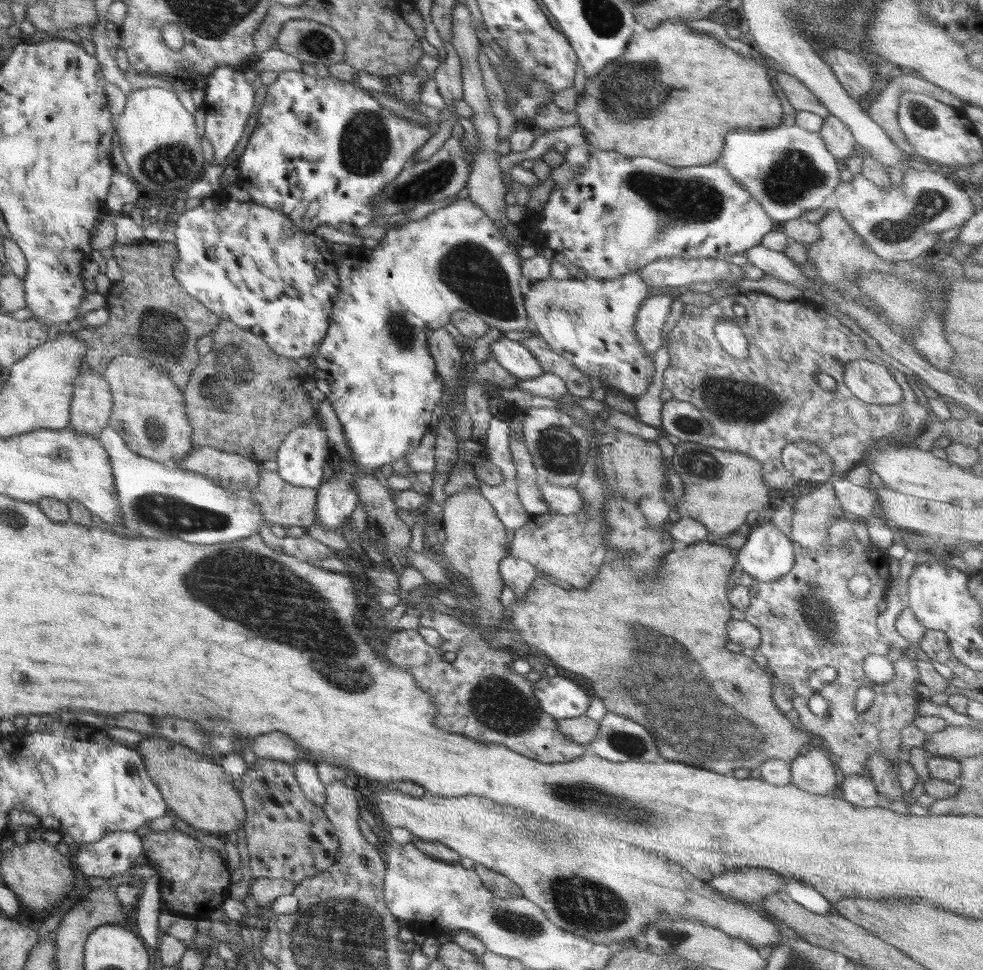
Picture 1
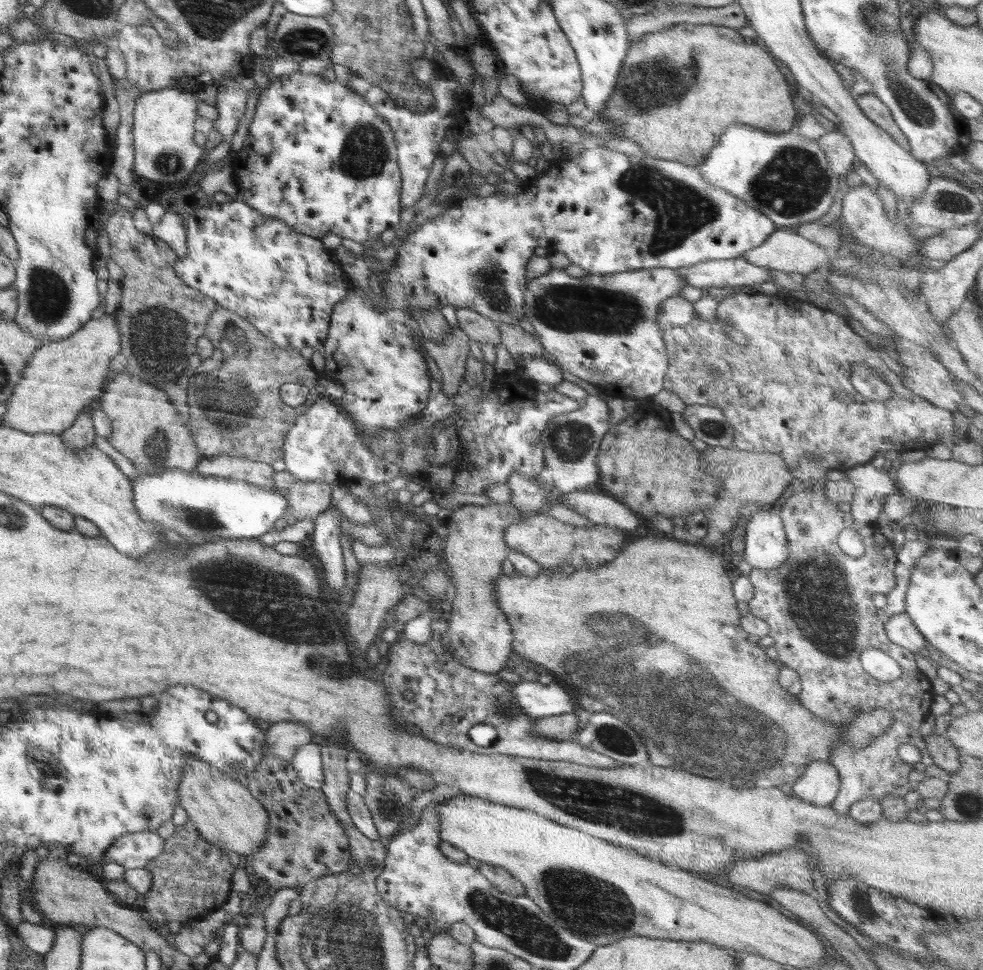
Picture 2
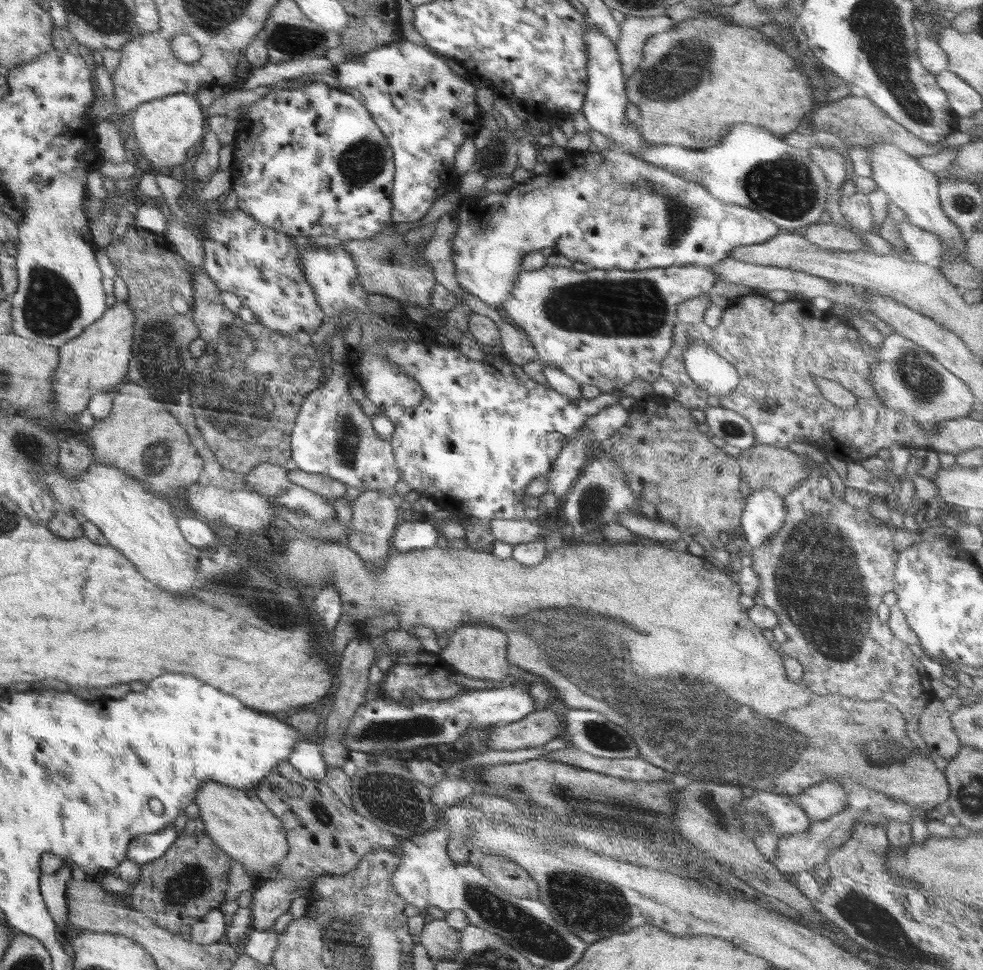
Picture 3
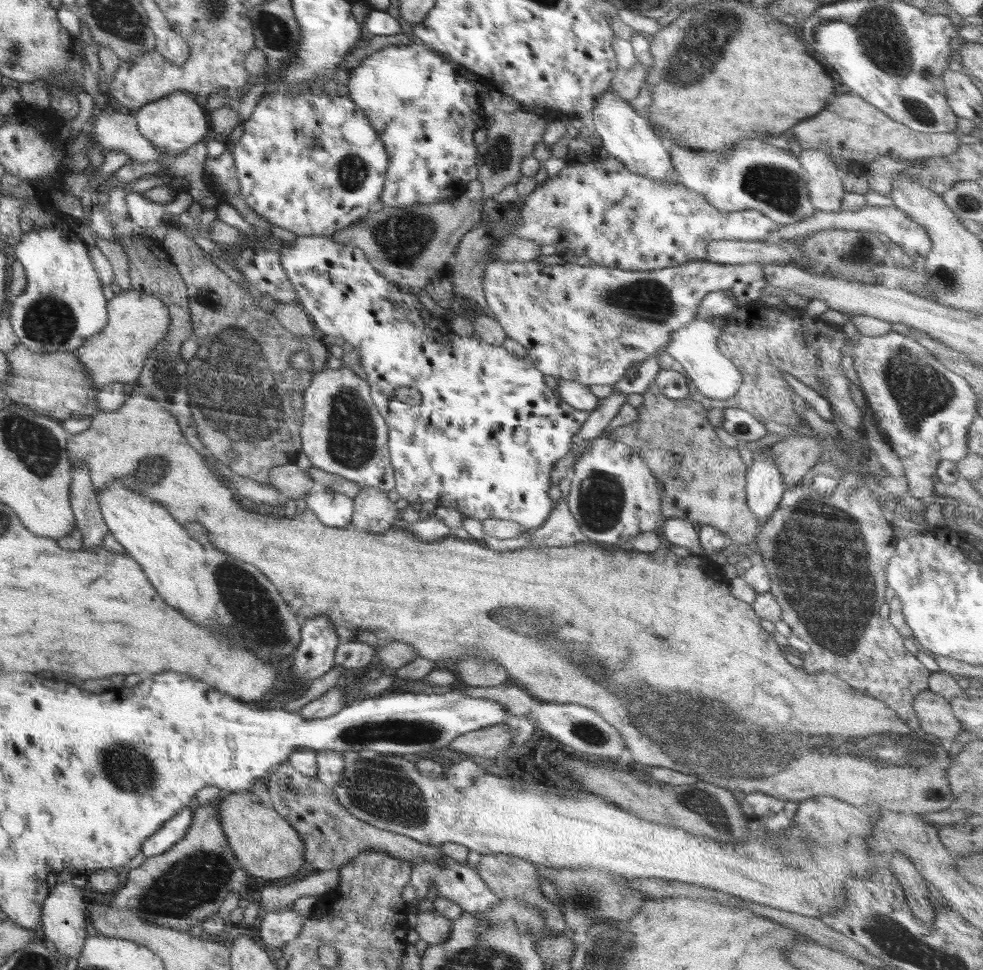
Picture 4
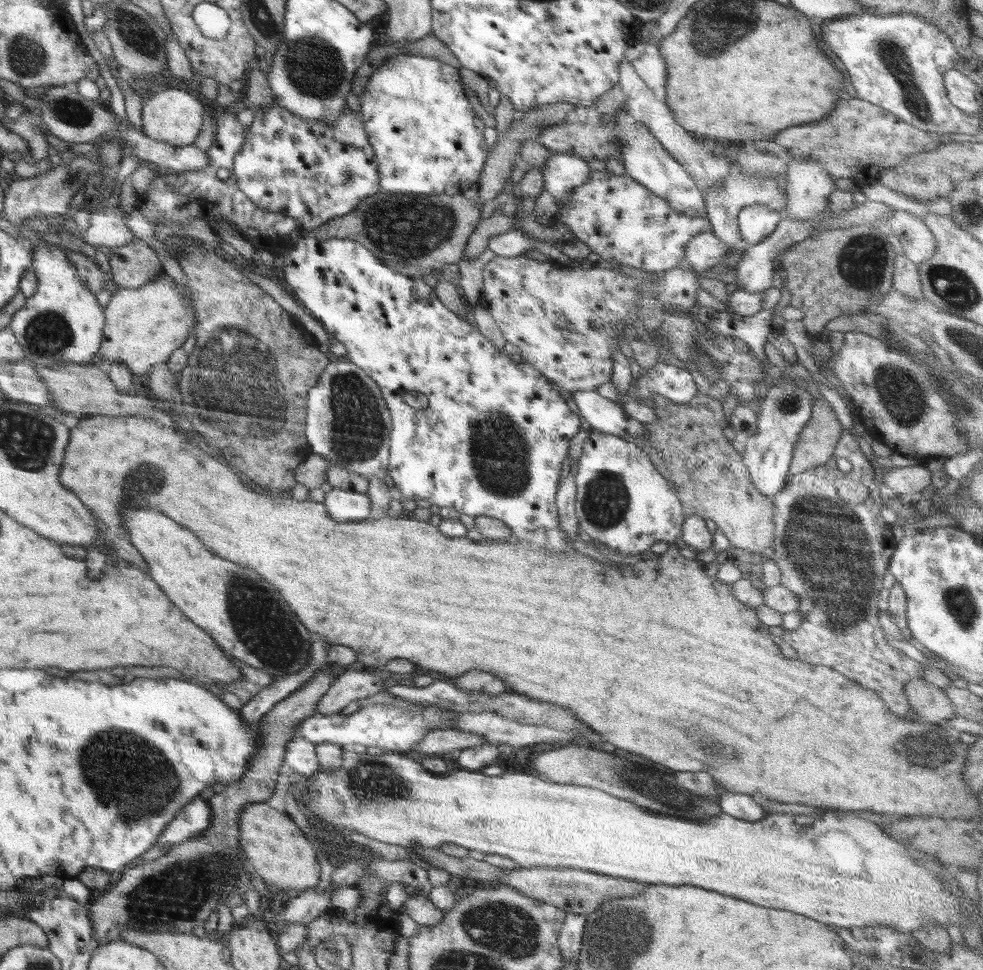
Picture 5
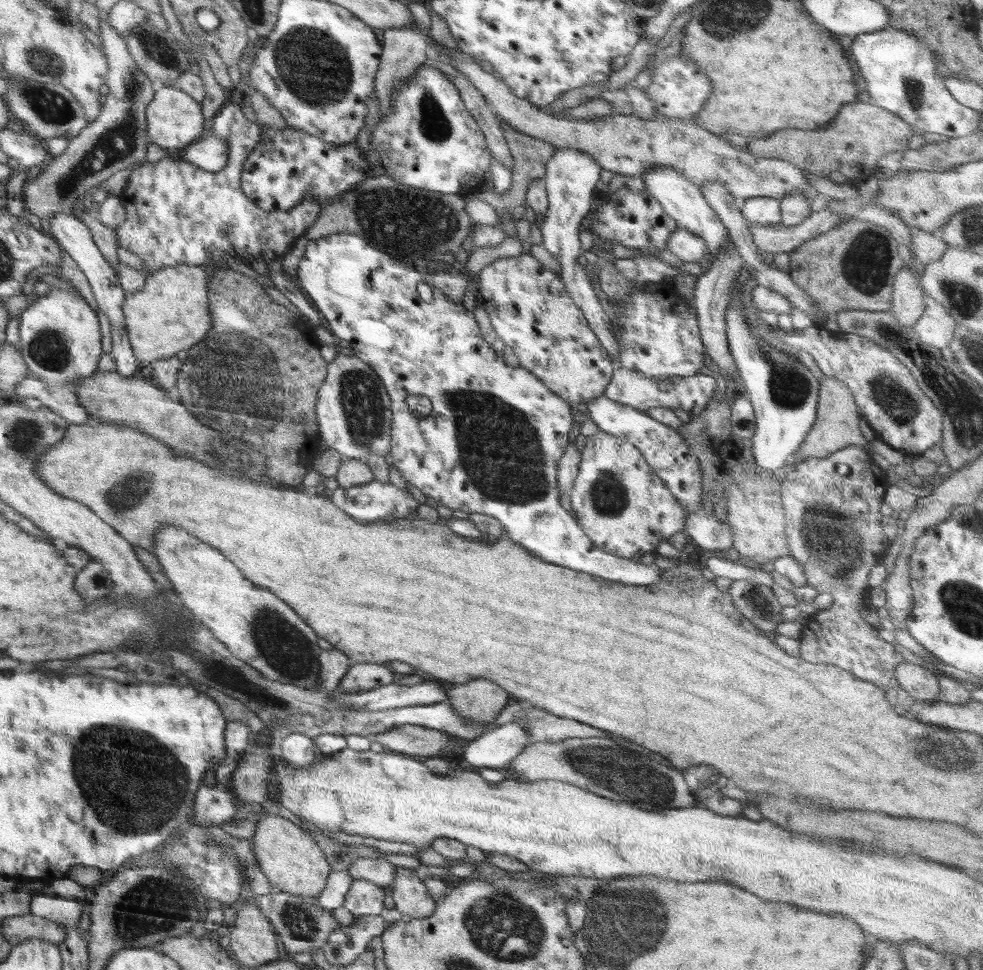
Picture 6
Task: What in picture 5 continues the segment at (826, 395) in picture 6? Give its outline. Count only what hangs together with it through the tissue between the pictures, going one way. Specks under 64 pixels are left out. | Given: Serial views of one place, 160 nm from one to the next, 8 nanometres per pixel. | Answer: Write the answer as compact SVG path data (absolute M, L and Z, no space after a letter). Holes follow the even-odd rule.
M817 400L800 438L794 445L789 478L808 469L820 468L833 455L845 429L838 422L832 405Z

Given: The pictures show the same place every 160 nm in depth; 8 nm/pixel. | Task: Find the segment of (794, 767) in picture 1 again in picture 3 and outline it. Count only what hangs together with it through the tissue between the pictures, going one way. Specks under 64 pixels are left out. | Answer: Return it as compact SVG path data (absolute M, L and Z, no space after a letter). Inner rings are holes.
M826 777L799 792L795 798L809 816L810 822L818 823L847 807L847 793L847 789L838 781Z

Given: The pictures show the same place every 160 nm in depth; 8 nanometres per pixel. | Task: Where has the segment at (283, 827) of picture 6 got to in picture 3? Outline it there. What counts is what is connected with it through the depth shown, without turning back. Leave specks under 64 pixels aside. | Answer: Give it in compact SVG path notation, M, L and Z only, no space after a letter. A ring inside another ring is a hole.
M204 781L198 787L193 802L198 805L199 818L207 830L207 835L212 839L212 843L228 854L234 862L240 863L244 868L256 873L268 874L274 870L276 864L286 858L290 848L283 826L281 826L281 820L268 810L268 807L257 797L253 788L237 789L219 782Z

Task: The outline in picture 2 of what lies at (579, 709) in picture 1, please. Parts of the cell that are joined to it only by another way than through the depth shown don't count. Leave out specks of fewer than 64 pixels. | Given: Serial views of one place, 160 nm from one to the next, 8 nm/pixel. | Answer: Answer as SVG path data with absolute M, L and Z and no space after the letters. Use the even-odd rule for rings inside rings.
M523 681L513 685L511 690L514 700L520 708L532 718L540 719L547 716L574 713L577 712L576 700L574 700L568 692L558 683L552 682L548 685L541 684L539 681Z

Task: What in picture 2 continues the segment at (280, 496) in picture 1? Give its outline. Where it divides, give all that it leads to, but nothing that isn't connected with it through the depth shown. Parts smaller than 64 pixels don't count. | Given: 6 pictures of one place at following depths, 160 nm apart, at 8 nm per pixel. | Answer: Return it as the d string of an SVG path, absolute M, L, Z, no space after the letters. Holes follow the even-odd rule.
M286 470L275 472L273 479L274 490L288 501L285 517L295 516L297 520L312 518L314 521L323 510L331 507L332 483L298 480Z

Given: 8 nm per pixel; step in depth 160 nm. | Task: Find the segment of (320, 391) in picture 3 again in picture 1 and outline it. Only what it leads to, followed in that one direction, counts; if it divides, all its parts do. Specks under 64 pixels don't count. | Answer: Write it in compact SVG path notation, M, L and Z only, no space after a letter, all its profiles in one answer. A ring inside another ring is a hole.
M315 414L311 420L307 420L304 425L292 430L286 436L277 450L275 459L278 465L277 473L282 480L294 486L317 489L323 482L322 465L330 462L334 464L336 454L331 446L328 447L326 431Z

